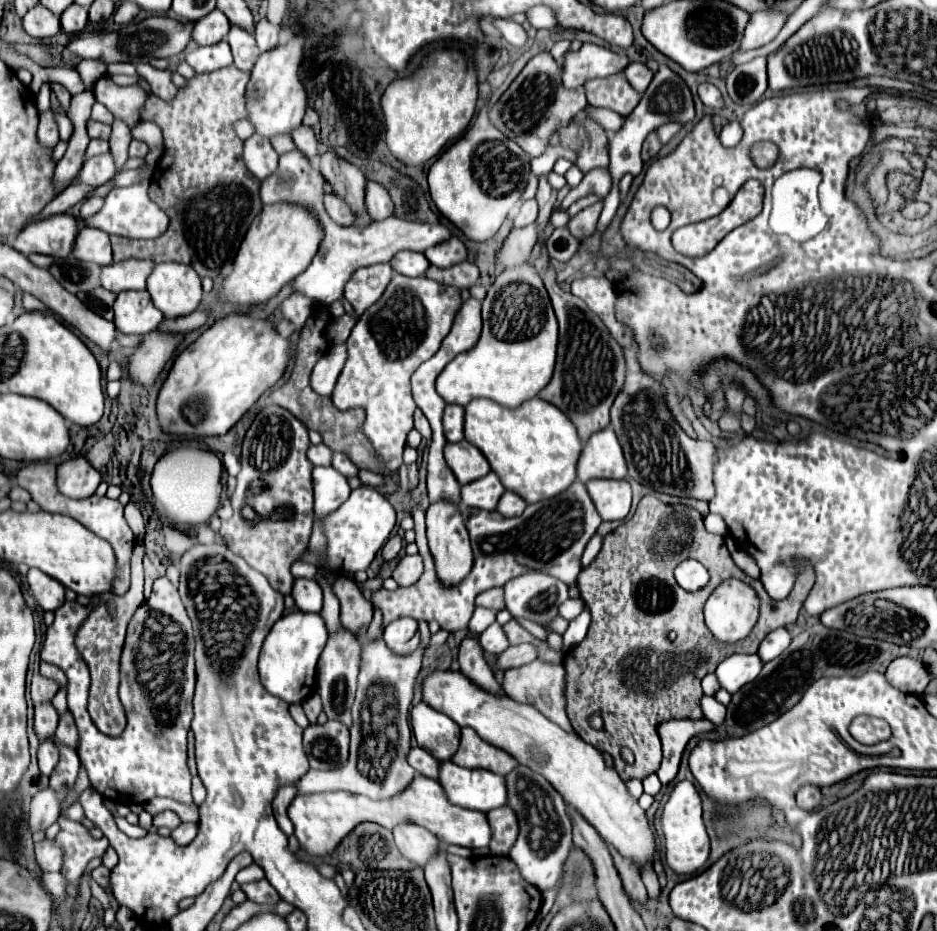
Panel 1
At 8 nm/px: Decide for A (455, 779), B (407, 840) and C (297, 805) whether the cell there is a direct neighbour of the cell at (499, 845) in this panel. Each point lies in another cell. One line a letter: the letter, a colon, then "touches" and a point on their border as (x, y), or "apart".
A: touches (495, 808)
B: apart
C: touches (489, 828)

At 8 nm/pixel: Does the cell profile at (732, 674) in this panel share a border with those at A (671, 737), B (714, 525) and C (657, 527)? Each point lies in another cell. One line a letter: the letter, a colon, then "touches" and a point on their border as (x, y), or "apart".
A: apart
B: apart
C: touches (732, 654)

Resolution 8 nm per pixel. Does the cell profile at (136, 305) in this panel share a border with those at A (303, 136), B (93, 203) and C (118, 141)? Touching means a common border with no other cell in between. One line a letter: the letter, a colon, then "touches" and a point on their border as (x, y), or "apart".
A: apart
B: apart
C: apart

